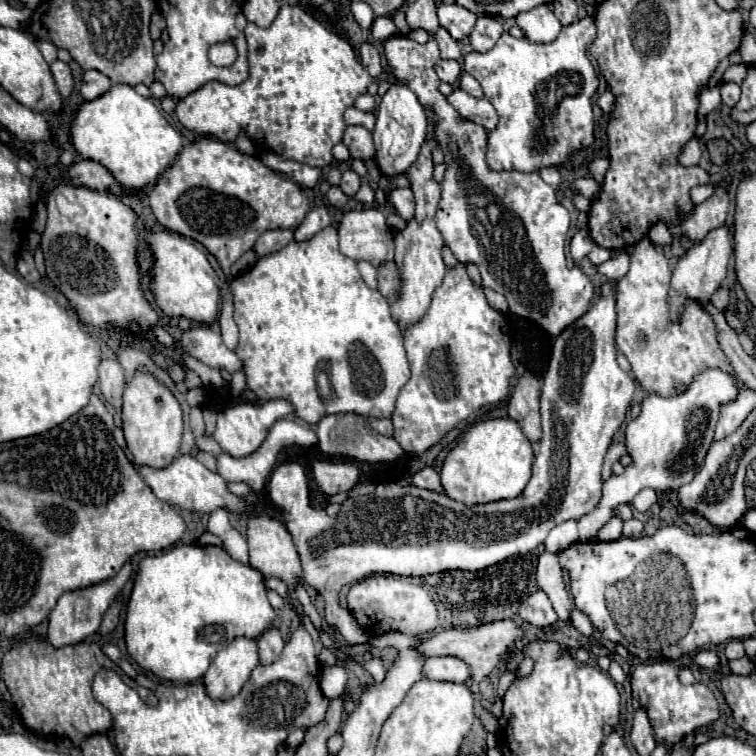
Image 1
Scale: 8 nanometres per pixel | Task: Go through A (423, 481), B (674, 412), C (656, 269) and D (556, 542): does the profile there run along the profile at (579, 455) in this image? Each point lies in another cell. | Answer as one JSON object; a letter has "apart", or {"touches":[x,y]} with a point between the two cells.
{"A":{"touches":[425,488]},"B":{"touches":[597,503]},"C":{"touches":[616,317]},"D":{"touches":[554,526]}}

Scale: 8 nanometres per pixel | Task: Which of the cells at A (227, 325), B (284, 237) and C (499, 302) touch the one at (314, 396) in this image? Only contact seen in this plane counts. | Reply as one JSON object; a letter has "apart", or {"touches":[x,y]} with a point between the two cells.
{"A":{"touches":[233,317]},"B":{"touches":[278,250]},"C":"apart"}

